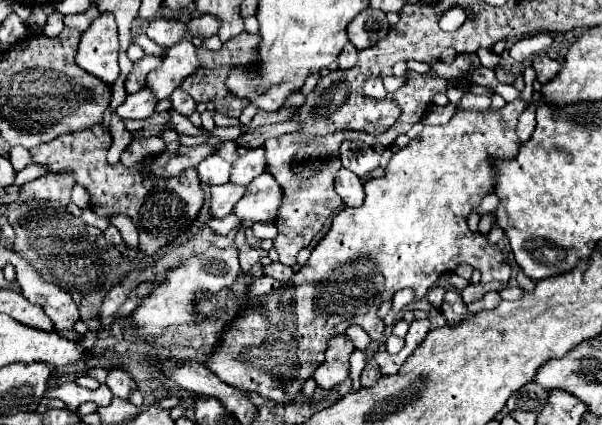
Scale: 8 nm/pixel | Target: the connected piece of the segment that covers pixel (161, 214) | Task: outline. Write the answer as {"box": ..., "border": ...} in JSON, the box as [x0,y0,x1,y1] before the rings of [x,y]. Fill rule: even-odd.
{"box":[31,123,203,255],"border":[[[97,123],[85,131],[67,133],[49,143],[41,143],[31,149],[31,155],[33,163],[37,165],[45,165],[51,171],[73,173],[77,183],[91,193],[91,209],[97,215],[111,217],[123,213],[129,215],[139,229],[149,229],[145,235],[145,255],[155,255],[163,245],[171,243],[177,235],[189,229],[203,205],[203,191],[199,185],[197,169],[183,171],[181,175],[169,179],[143,179],[143,175],[137,173],[141,165],[125,169],[121,163],[117,163],[111,167],[105,161],[109,145],[109,129],[103,123]]]}

